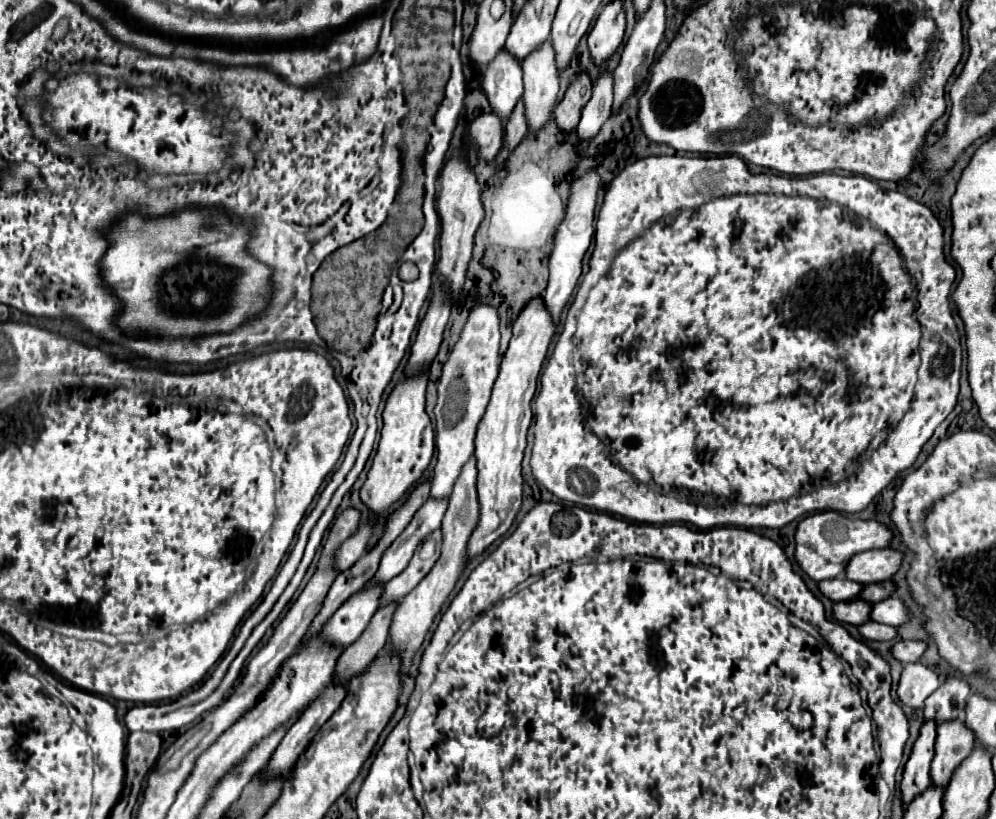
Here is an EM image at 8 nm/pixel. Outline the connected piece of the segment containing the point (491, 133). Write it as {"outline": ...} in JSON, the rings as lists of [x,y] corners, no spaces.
{"outline":[[[484,113],[468,127],[470,141],[478,147],[480,157],[492,161],[504,145],[504,121],[496,113]]]}

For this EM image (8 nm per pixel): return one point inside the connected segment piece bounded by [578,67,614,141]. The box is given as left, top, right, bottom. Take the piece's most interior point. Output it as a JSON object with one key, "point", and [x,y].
{"point":[596,111]}

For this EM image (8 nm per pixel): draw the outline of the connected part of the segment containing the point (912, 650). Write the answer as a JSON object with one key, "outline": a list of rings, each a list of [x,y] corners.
{"outline":[[[896,641],[892,647],[892,653],[902,663],[914,663],[924,655],[926,649],[928,645],[924,641]]]}

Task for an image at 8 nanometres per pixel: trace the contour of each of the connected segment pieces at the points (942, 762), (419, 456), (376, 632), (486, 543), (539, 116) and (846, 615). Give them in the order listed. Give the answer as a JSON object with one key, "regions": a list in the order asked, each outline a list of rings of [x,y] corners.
{"regions":[[[[950,719],[938,725],[936,757],[932,761],[932,783],[946,787],[954,769],[970,755],[974,735],[964,727],[964,721]]],[[[424,369],[424,373],[420,375],[404,375],[404,379],[394,385],[394,389],[388,395],[384,413],[382,413],[382,437],[378,443],[378,453],[374,457],[374,463],[368,471],[368,479],[364,481],[362,489],[360,489],[360,497],[366,503],[366,507],[372,511],[370,515],[364,513],[360,529],[354,537],[350,537],[348,541],[342,543],[342,547],[336,551],[336,565],[340,571],[352,567],[352,563],[356,563],[356,559],[360,555],[364,555],[366,551],[366,543],[368,537],[372,533],[370,521],[376,519],[376,515],[384,509],[388,509],[394,501],[398,501],[424,473],[424,469],[428,467],[432,453],[434,453],[434,431],[432,431],[432,423],[430,417],[424,411],[424,397],[426,397],[426,385],[428,385],[428,371]]],[[[392,601],[384,607],[380,607],[374,613],[372,621],[368,623],[366,631],[360,635],[360,639],[344,649],[344,653],[340,655],[338,665],[336,665],[336,677],[338,679],[348,681],[356,673],[364,671],[368,667],[368,663],[384,649],[396,607],[398,607],[398,601]]],[[[542,297],[530,299],[512,325],[512,339],[500,363],[492,399],[478,425],[476,459],[478,459],[478,503],[480,519],[468,539],[468,561],[484,553],[512,525],[522,503],[522,457],[526,449],[526,431],[532,421],[530,401],[536,391],[536,379],[548,353],[556,325]]],[[[548,39],[524,61],[524,107],[530,129],[540,129],[552,115],[558,95],[558,67],[552,41]]],[[[852,599],[852,601],[842,601],[834,605],[834,617],[840,623],[862,625],[870,621],[870,615],[872,615],[872,603],[864,599]]]]}

